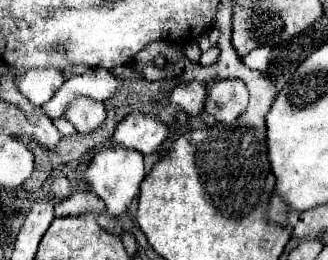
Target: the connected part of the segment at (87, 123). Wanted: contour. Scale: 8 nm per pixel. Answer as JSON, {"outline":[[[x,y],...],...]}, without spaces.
{"outline":[[[76,96],[70,106],[64,112],[64,118],[80,132],[80,134],[88,134],[96,128],[102,126],[104,118],[106,118],[106,110],[104,104],[86,96]]]}

